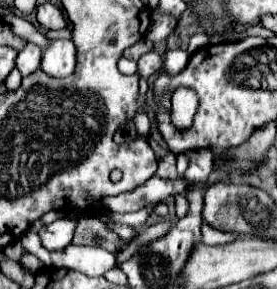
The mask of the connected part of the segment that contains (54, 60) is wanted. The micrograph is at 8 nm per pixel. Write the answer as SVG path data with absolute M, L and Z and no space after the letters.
M69 39L53 41L41 59L41 69L51 77L65 77L71 75L75 69L75 45Z

